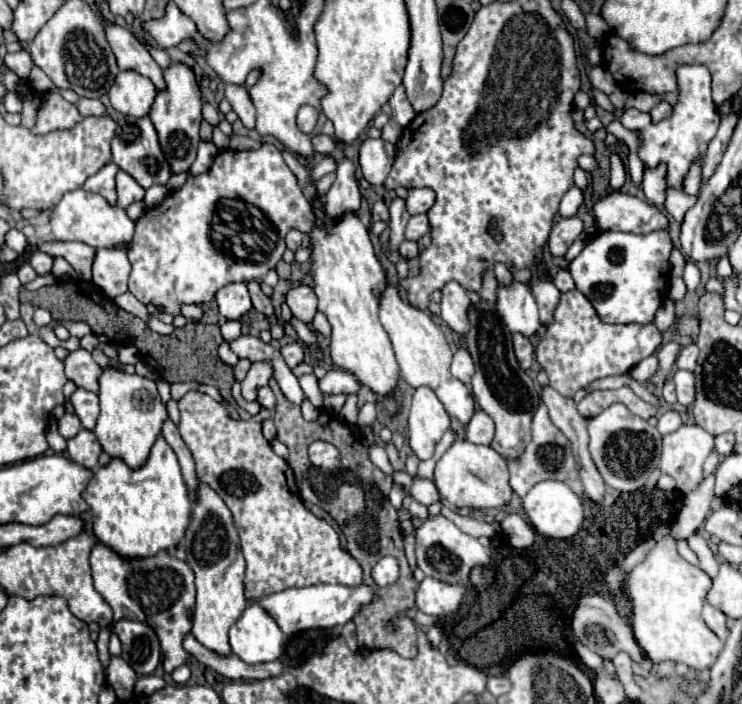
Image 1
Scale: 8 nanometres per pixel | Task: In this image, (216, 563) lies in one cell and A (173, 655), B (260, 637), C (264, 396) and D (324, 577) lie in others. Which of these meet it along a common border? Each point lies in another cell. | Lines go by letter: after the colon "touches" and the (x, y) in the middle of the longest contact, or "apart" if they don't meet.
A: touches (192, 571)
B: touches (233, 625)
C: apart
D: touches (236, 531)

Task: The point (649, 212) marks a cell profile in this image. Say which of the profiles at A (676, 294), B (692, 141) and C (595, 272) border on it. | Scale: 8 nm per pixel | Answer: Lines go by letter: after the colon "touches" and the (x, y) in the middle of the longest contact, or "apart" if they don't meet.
A: apart
B: apart
C: touches (632, 232)

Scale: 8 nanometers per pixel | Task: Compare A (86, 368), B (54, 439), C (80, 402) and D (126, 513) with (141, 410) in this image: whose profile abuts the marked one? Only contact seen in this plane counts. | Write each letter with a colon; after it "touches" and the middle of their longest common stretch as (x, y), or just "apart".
A: touches (98, 381)
B: apart
C: touches (99, 411)
D: touches (143, 463)

